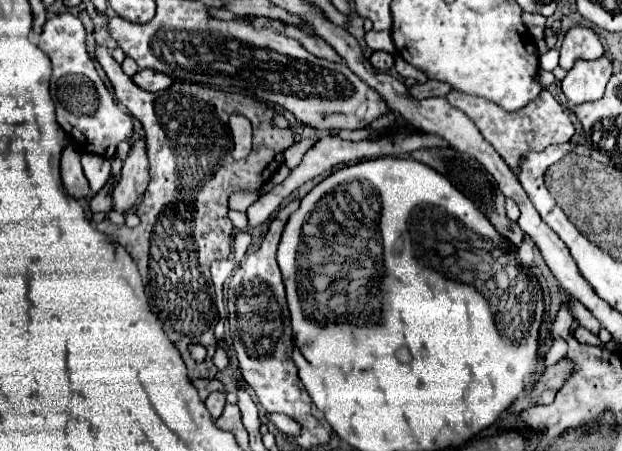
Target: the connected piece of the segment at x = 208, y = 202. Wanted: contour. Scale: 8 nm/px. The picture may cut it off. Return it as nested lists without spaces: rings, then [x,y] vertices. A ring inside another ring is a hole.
[[[106,47],[96,49],[96,59],[106,71],[116,99],[142,123],[150,159],[150,185],[138,205],[140,225],[134,229],[122,229],[104,219],[98,229],[132,253],[152,309],[162,321],[170,341],[182,353],[188,377],[212,379],[218,373],[212,363],[218,347],[214,337],[218,311],[214,305],[210,263],[226,259],[232,251],[230,235],[234,233],[234,225],[228,219],[228,197],[234,191],[256,191],[270,181],[282,165],[284,149],[294,143],[294,131],[278,129],[272,123],[276,111],[268,103],[248,95],[202,87],[188,81],[174,81],[166,91],[148,93],[134,85],[134,81],[110,57]],[[232,113],[248,117],[254,129],[252,151],[242,161],[232,157],[234,143],[228,127],[228,117]],[[194,343],[204,345],[208,351],[202,363],[194,361],[188,351],[188,345]]]

